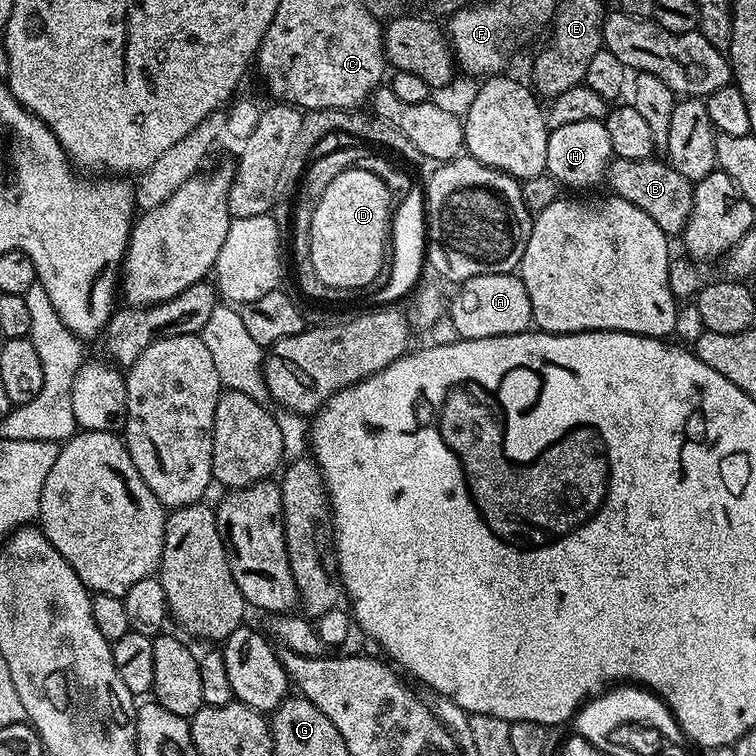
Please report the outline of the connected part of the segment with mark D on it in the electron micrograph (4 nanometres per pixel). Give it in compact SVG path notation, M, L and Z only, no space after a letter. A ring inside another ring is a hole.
M352 167L338 173L326 186L310 223L310 261L322 283L339 290L364 288L375 282L376 275L386 268L393 209L392 192L370 170Z

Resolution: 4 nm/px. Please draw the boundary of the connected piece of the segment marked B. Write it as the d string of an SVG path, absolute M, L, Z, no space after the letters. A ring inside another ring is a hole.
M618 156L609 160L606 173L607 191L638 206L642 214L650 214L650 218L658 222L658 226L668 237L676 238L683 233L686 222L690 218L694 184L693 181L682 178L682 174L678 174L678 170L674 170L671 164L663 159L660 159L661 161L656 159L635 160Z

